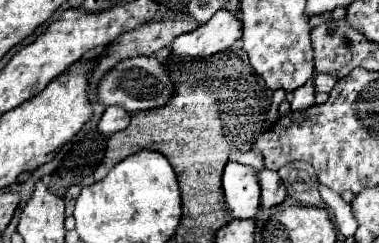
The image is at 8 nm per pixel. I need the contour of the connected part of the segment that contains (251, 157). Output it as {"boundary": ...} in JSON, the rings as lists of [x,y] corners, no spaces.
{"boundary":[[[248,151],[248,153],[232,153],[230,155],[232,161],[238,161],[238,163],[244,163],[244,165],[252,165],[254,169],[262,169],[264,167],[264,161],[262,161],[262,155],[260,153],[254,153],[254,151]]]}

